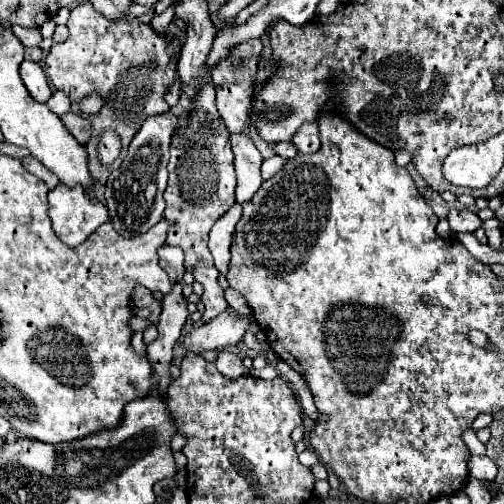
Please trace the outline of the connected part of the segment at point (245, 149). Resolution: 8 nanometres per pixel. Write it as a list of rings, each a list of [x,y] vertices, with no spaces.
[[[231,135],[231,145],[235,153],[235,173],[237,173],[236,202],[245,203],[263,185],[261,177],[263,157],[247,135]]]

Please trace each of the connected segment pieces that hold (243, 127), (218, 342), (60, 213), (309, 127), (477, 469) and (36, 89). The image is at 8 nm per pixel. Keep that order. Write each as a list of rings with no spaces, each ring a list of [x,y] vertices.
[[[249,39],[245,43],[235,45],[229,51],[229,55],[223,61],[219,61],[215,65],[215,69],[211,71],[213,85],[217,91],[217,109],[219,109],[219,115],[225,123],[225,127],[231,133],[245,133],[249,127],[249,109],[253,103],[253,93],[255,93],[255,87],[253,87],[255,81],[253,79],[257,75],[257,65],[261,61],[261,55],[263,55],[261,39]]]
[[[227,309],[221,315],[217,315],[213,321],[199,325],[185,337],[185,349],[191,353],[199,353],[203,349],[225,349],[231,345],[237,345],[245,333],[247,327],[253,323],[249,315],[239,315],[235,309]]]
[[[57,185],[53,191],[49,191],[49,217],[53,223],[55,235],[69,247],[81,245],[99,225],[103,225],[109,219],[108,209],[97,201],[93,193],[85,193],[83,187],[65,187]]]
[[[303,123],[303,127],[297,131],[297,135],[293,137],[293,143],[295,147],[309,155],[309,153],[317,153],[319,151],[319,129],[317,129],[317,123]]]
[[[471,455],[467,461],[469,475],[480,481],[490,481],[496,477],[498,468],[487,455]]]
[[[23,61],[21,63],[21,79],[31,93],[31,97],[39,103],[47,103],[51,97],[51,87],[47,83],[47,77],[43,73],[43,67],[35,61]]]

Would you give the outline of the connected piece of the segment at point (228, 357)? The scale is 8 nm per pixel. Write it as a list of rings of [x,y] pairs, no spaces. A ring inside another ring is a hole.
[[[219,351],[215,365],[229,379],[237,379],[239,375],[247,373],[245,365],[241,363],[241,357],[237,353],[231,353],[231,351]]]

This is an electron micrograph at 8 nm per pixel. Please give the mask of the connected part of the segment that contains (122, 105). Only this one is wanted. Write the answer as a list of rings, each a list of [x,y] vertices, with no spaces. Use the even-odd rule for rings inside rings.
[[[83,1],[71,9],[67,27],[69,37],[67,41],[51,47],[45,59],[45,73],[55,89],[69,95],[71,111],[91,121],[93,135],[97,139],[101,139],[103,131],[115,131],[121,137],[123,151],[117,159],[119,163],[145,119],[171,109],[163,97],[177,79],[181,41],[177,35],[157,33],[151,25],[141,23],[137,17],[109,21],[93,9],[91,1]],[[93,93],[105,99],[105,105],[99,113],[87,115],[79,109],[79,101]]]

